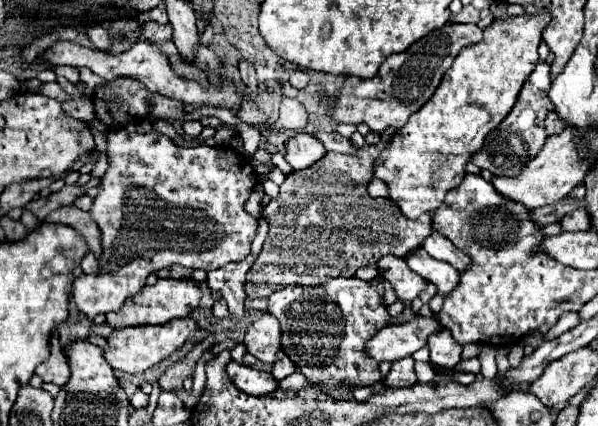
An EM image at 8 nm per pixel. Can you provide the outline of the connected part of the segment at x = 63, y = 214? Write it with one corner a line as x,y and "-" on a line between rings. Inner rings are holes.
62,206
62,208
54,210
46,220
54,222
54,224
66,224
66,226
76,228
88,242
90,250
96,256
102,256
102,232
98,230
98,224
90,216
90,212
84,212
76,206

